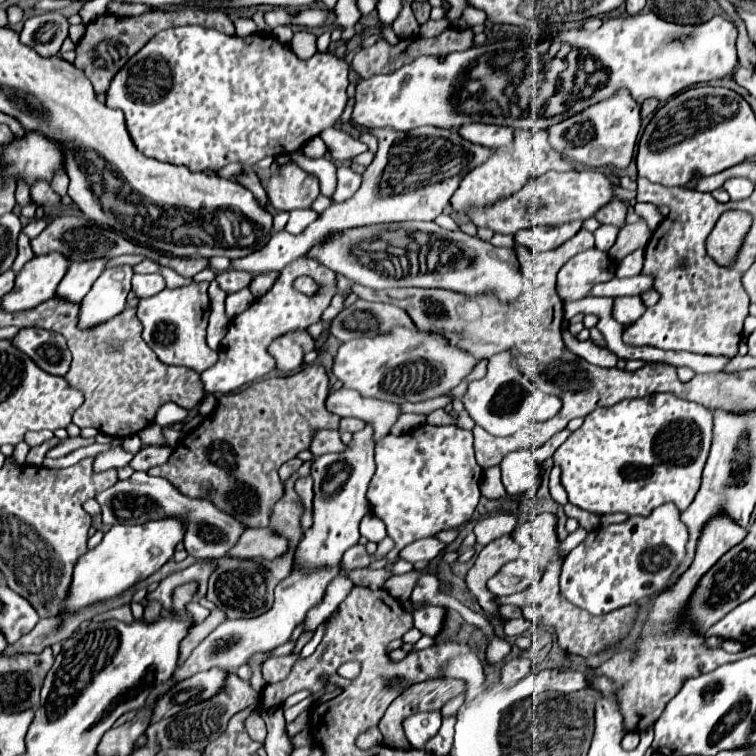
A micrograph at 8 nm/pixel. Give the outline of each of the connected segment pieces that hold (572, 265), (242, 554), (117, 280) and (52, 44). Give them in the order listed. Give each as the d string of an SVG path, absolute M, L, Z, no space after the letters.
M591 248L577 254L567 264L563 264L557 274L559 298L567 302L567 298L587 296L593 284L599 284L601 280L615 276L615 266L617 262L611 260L599 248Z
M249 528L229 550L235 558L273 558L287 550L287 540L271 528Z
M117 266L105 270L87 296L79 304L79 328L95 328L115 314L121 314L127 306L127 294L131 292L131 266Z
M45 12L25 20L21 42L37 50L41 56L55 56L67 38L69 22L61 12Z

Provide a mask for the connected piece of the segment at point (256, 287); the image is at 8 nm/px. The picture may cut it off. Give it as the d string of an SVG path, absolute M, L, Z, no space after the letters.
M263 272L263 274L253 276L253 280L251 280L251 284L249 284L251 294L253 294L255 298L267 294L267 290L275 284L275 278L277 278L277 276L279 276L279 272Z

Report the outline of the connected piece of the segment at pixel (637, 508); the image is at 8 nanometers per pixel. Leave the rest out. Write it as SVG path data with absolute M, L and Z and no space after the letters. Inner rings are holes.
M651 394L639 400L623 400L609 408L593 410L565 444L553 454L555 466L561 468L561 484L567 490L569 502L595 514L623 512L627 516L647 516L653 508L673 502L685 510L701 484L701 472L711 448L711 412L695 402L679 400L675 394Z

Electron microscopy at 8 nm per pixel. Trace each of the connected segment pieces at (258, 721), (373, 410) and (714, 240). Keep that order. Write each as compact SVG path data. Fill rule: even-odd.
M251 714L247 720L245 720L245 728L247 728L247 734L257 740L257 742L265 742L267 738L267 726L263 722L263 718L259 714Z
M335 390L327 398L327 410L333 414L345 418L355 416L373 426L373 440L379 442L385 438L391 430L391 426L401 416L401 406L395 406L393 402L379 402L375 398L363 398L355 390Z
M727 210L721 214L713 232L707 238L707 252L719 264L729 264L744 242L752 217L743 210Z

